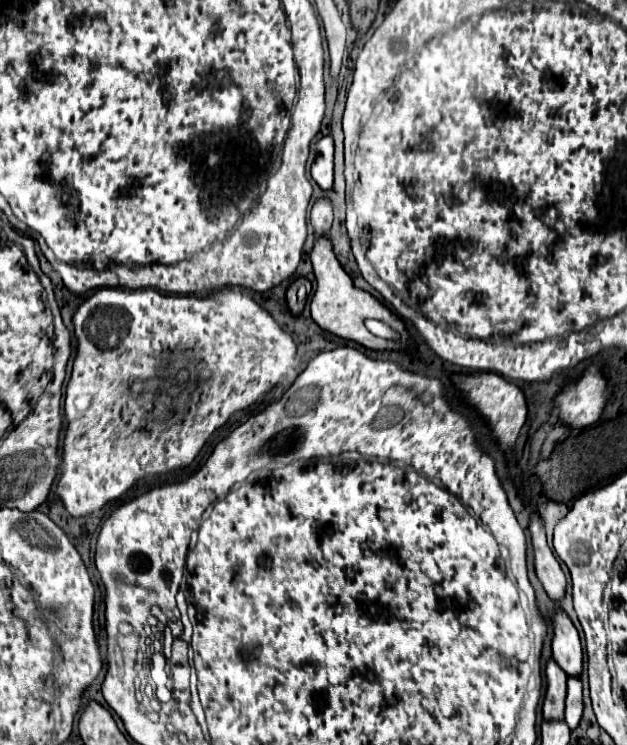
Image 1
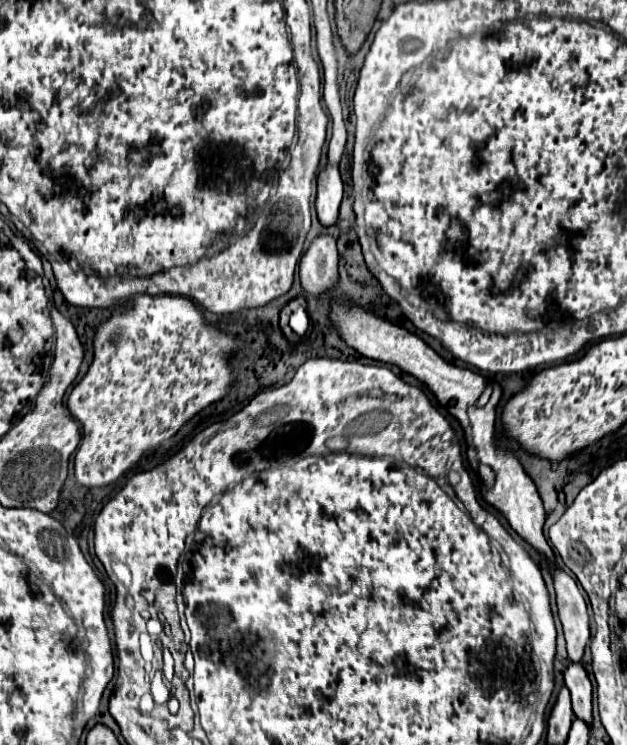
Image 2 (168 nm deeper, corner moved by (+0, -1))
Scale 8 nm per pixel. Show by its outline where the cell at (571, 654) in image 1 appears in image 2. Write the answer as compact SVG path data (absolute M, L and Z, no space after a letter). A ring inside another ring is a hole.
M571 663L565 669L565 685L571 691L571 703L573 703L573 713L577 719L585 721L587 727L591 729L593 723L593 703L591 703L591 681L583 669L583 665Z

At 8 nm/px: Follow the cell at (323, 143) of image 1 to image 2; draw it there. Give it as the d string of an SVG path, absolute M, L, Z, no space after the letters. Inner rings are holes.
M327 165L325 171L319 173L317 199L315 199L315 211L323 227L333 227L337 223L341 199L343 199L343 181L339 169Z

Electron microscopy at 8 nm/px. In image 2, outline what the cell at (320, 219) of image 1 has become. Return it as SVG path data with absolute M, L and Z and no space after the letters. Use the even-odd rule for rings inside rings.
M331 235L317 237L299 263L301 287L305 289L305 293L319 297L321 293L335 289L339 281L337 261L339 255L335 247L335 239Z

